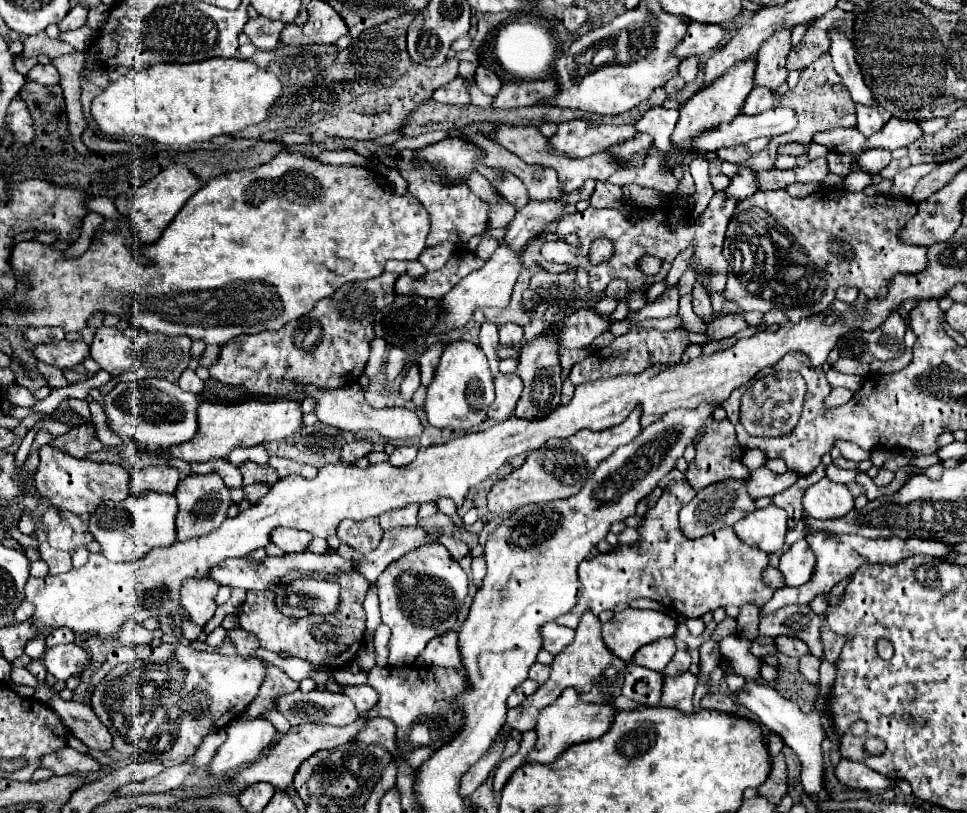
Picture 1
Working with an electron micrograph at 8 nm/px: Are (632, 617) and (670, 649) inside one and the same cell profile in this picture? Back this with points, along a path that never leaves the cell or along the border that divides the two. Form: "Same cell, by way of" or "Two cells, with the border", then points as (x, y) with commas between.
Two cells, with the border (632, 661), (634, 654), (640, 648), (643, 648), (645, 645), (651, 644), (656, 640), (660, 640), (660, 638), (673, 638)

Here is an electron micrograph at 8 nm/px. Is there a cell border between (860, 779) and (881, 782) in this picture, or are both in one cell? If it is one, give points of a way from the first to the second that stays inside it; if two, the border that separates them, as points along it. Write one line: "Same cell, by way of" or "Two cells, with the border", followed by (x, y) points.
Same cell, by way of (870, 782)

